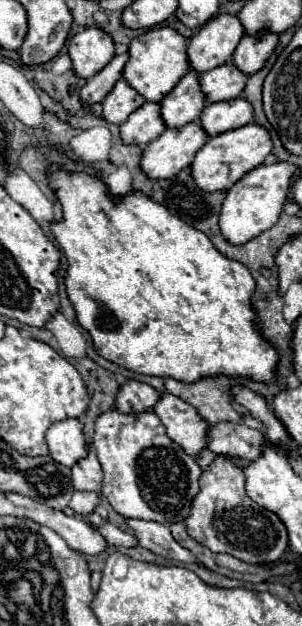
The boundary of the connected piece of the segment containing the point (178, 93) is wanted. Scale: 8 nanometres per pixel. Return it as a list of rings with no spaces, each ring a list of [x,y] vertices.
[[[189,71],[161,101],[161,119],[167,127],[179,129],[187,123],[199,121],[203,107],[205,97],[199,89],[199,75],[195,71]]]

